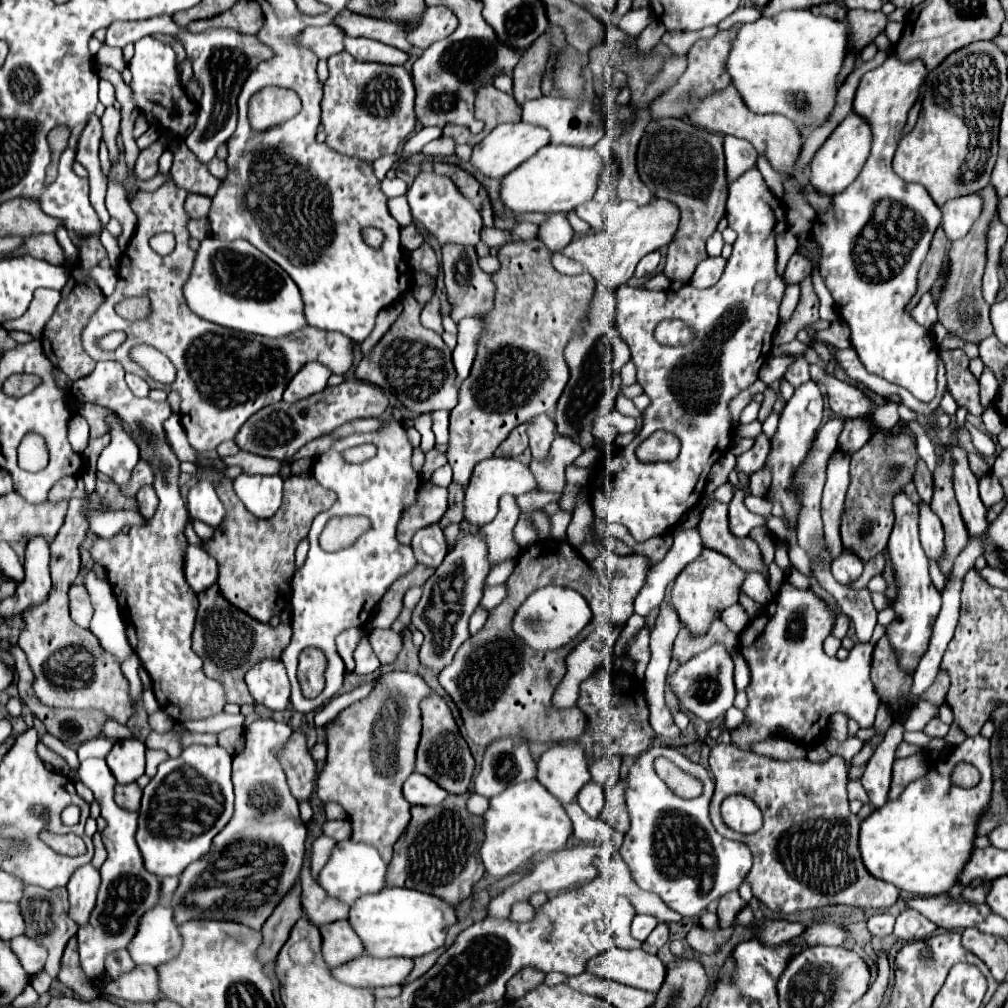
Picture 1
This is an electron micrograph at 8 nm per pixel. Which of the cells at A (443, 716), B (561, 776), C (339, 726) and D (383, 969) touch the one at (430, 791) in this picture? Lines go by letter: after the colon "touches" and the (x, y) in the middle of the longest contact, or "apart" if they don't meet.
A: touches (433, 781)
B: apart
C: touches (402, 789)
D: apart

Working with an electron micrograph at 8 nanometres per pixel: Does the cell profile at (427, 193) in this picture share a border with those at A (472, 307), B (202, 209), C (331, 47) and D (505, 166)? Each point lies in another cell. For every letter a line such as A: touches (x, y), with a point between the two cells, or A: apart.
A: touches (458, 243)
B: apart
C: apart
D: apart

